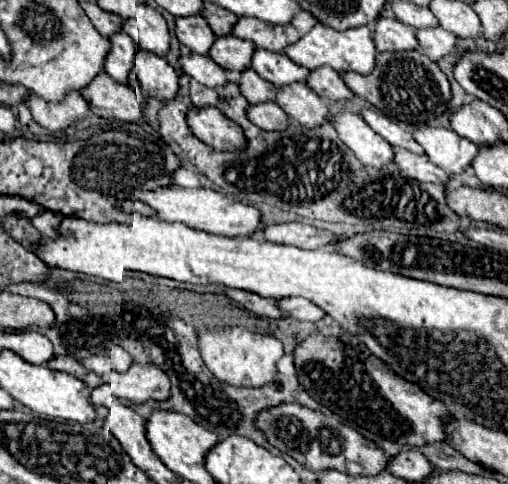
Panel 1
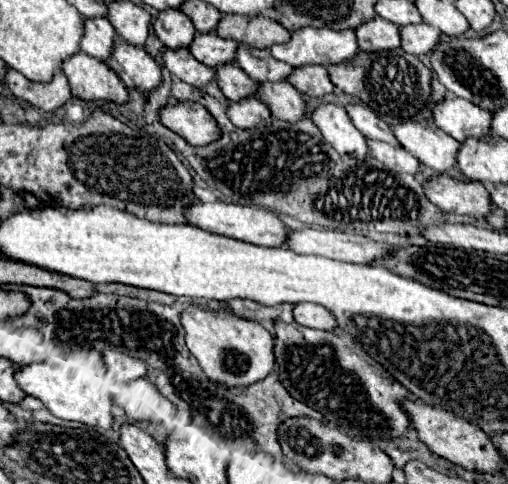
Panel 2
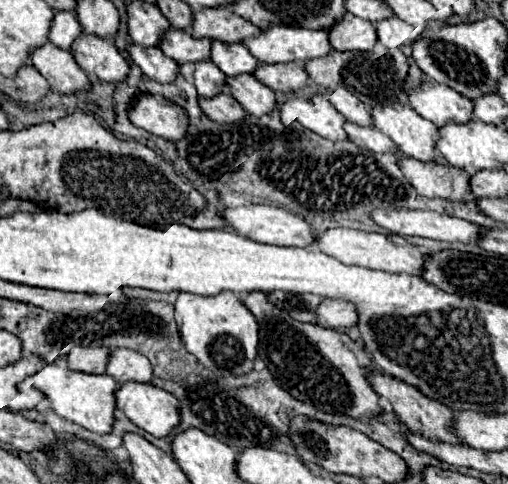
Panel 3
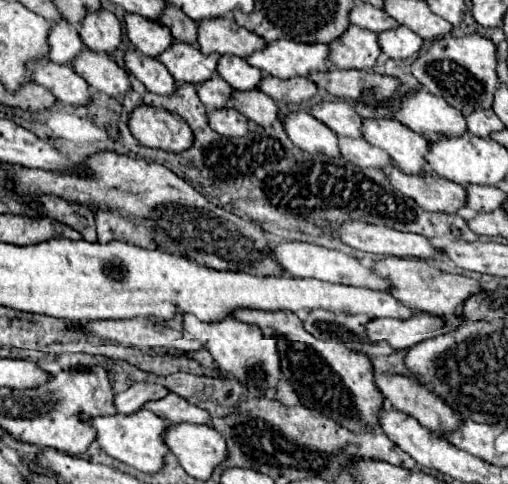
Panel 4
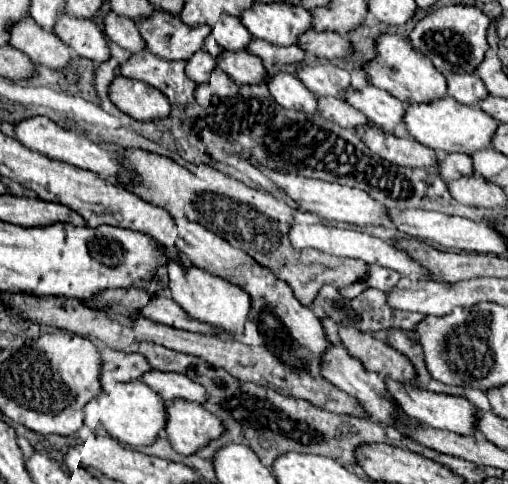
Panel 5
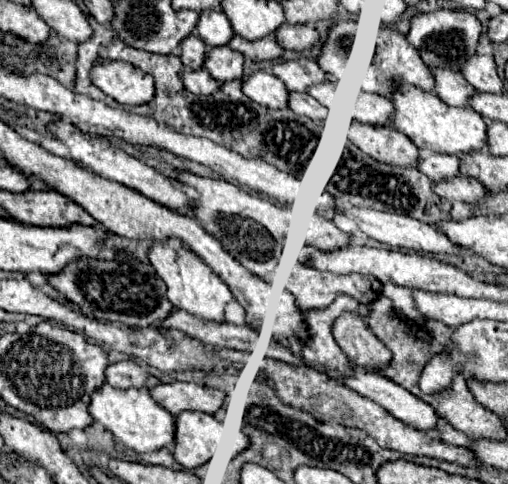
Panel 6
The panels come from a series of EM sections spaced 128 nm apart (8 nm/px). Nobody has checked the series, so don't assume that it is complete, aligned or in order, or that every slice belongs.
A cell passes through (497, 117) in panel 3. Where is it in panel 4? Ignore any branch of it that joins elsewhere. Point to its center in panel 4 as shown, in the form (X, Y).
(484, 124)

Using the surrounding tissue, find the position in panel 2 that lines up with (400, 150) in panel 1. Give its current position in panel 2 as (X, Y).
(396, 155)

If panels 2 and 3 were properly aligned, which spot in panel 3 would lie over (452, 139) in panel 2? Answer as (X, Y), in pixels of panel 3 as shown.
(448, 134)

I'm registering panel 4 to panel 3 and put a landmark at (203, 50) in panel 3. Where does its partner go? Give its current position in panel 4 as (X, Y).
(222, 72)

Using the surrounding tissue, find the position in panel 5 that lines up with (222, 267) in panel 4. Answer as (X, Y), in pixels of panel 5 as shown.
(218, 235)

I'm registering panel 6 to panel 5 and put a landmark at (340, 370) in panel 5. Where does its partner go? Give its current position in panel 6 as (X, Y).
(344, 379)

